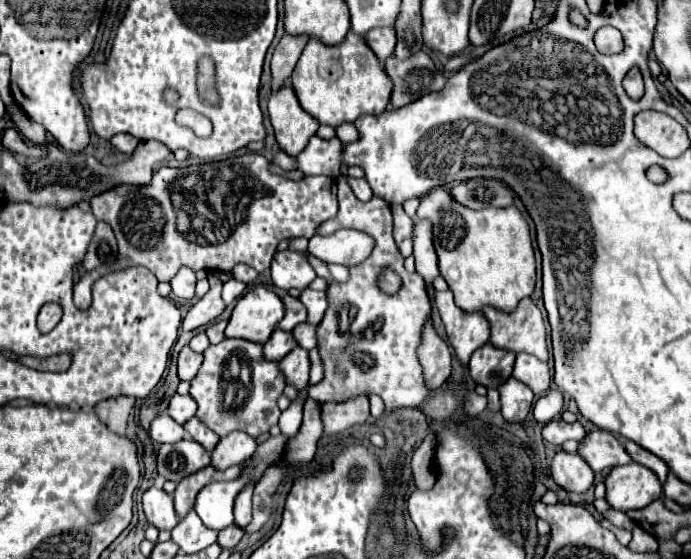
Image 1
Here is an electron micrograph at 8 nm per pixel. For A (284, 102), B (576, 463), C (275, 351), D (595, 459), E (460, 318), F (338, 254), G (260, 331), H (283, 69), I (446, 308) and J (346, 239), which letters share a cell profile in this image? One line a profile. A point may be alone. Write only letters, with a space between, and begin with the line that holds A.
A
B
C
D
E I
F J
G
H

